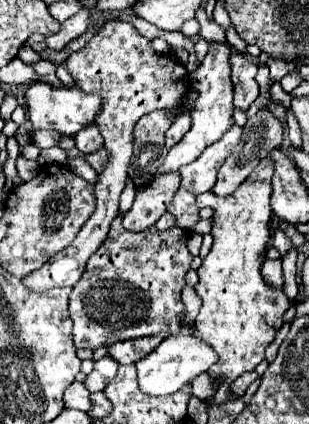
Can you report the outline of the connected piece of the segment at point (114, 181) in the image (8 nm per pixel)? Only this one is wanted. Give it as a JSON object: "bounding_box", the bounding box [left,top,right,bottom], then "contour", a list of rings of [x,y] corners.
{"bounding_box":[24,21,190,291],"contour":[[[110,21],[106,23],[84,49],[72,53],[66,61],[72,77],[84,93],[98,93],[104,99],[104,107],[96,125],[104,137],[104,147],[108,151],[108,161],[94,183],[96,211],[84,223],[76,239],[60,253],[56,253],[40,271],[24,277],[24,285],[34,291],[48,291],[54,287],[74,287],[84,273],[84,263],[98,251],[104,243],[110,223],[118,217],[118,199],[126,185],[128,163],[134,149],[134,125],[142,115],[150,111],[168,109],[172,113],[182,105],[184,93],[190,89],[190,77],[186,67],[172,55],[160,55],[152,43],[142,37],[130,23]]]}

